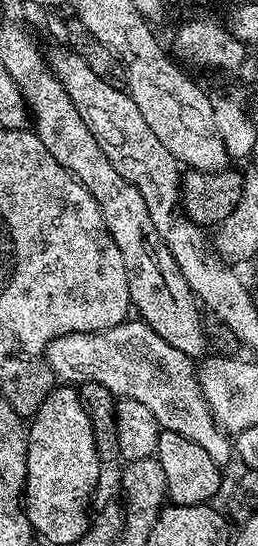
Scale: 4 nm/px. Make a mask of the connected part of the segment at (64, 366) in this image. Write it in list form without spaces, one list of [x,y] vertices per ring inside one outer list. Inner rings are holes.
[[[127,320],[100,332],[60,336],[46,346],[44,359],[59,383],[95,382],[104,384],[118,398],[140,400],[156,416],[163,430],[180,432],[180,436],[200,444],[219,468],[232,458],[231,435],[216,424],[202,395],[195,363],[184,352],[172,348],[148,323]]]

